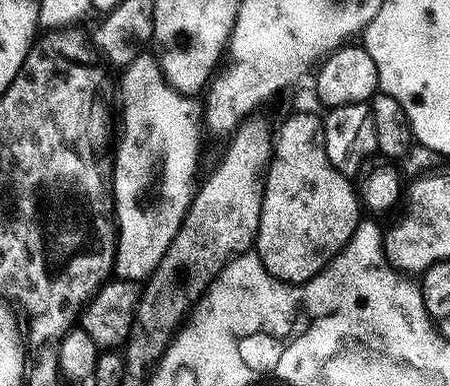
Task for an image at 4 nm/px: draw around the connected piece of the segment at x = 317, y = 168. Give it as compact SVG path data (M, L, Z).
M293 113L275 129L273 157L265 173L265 194L261 208L261 222L255 242L256 259L267 267L275 279L288 285L304 285L325 270L326 265L344 249L353 232L363 220L363 206L357 196L354 182L343 176L327 159L323 143L323 121L313 113Z

